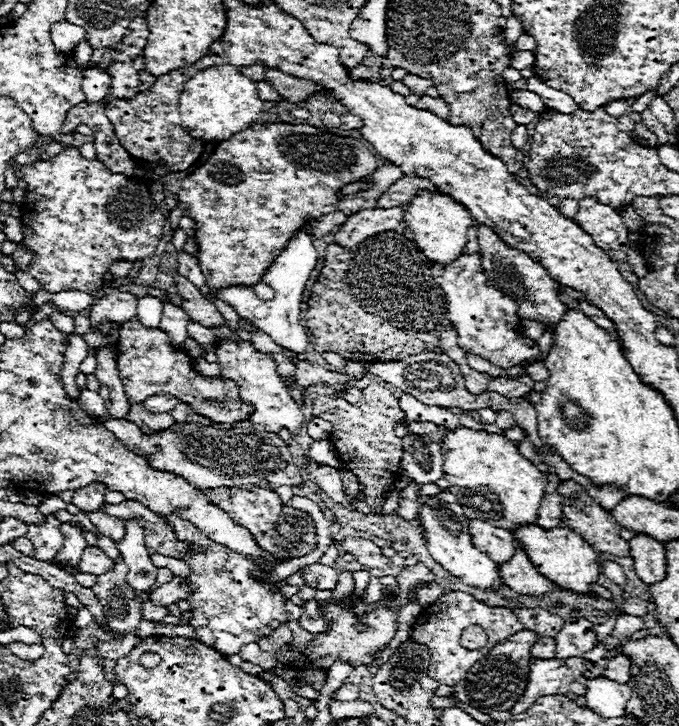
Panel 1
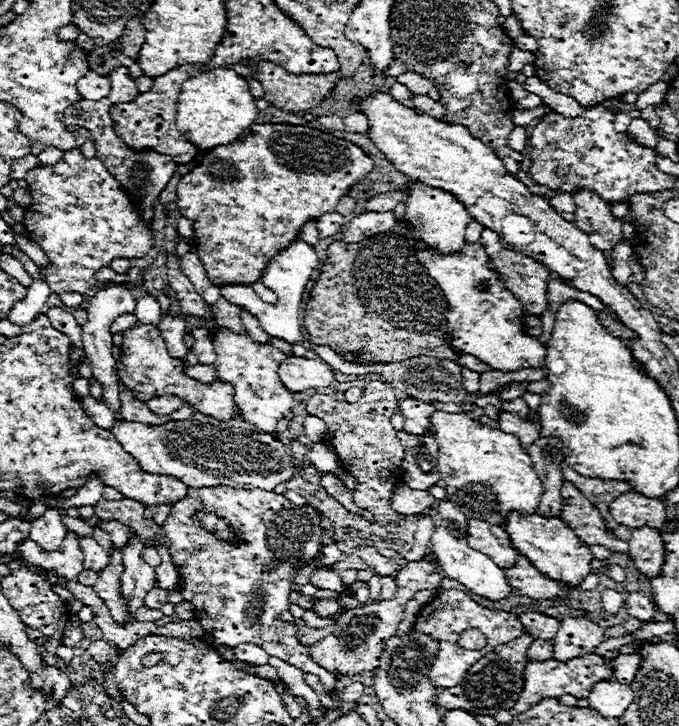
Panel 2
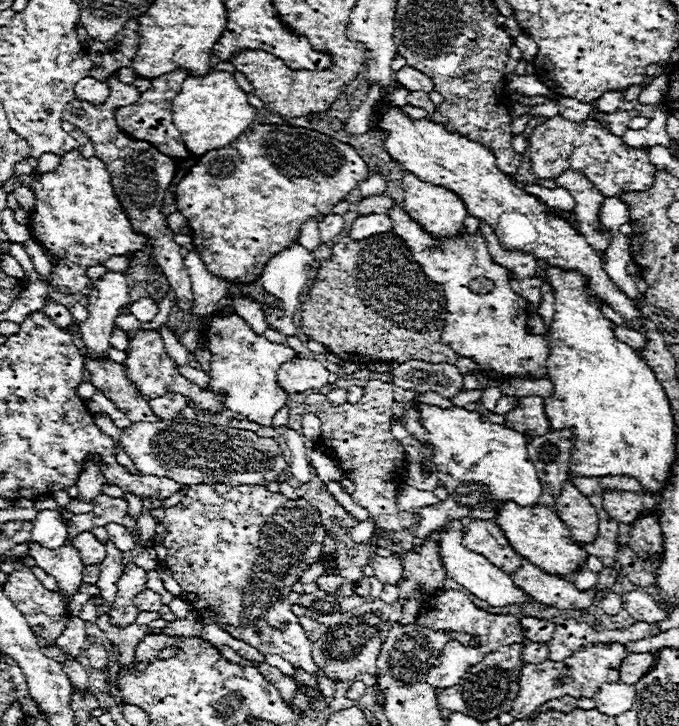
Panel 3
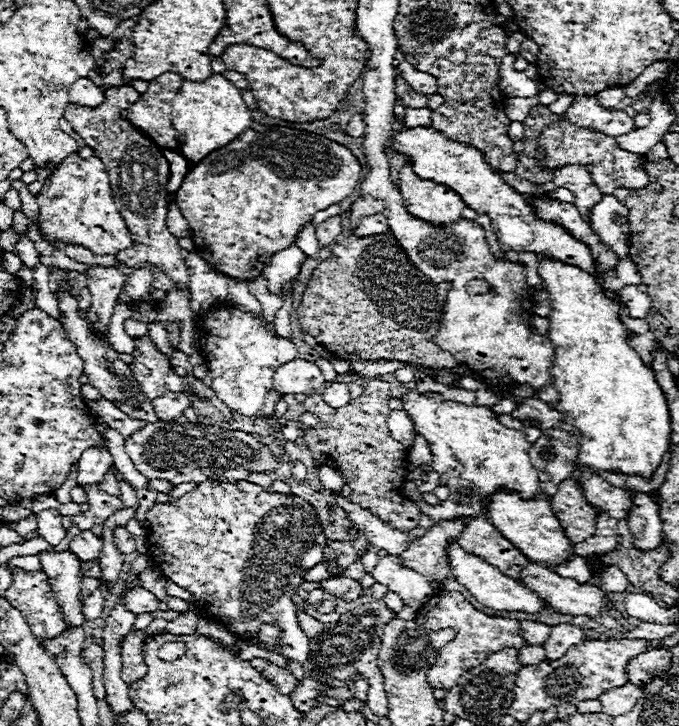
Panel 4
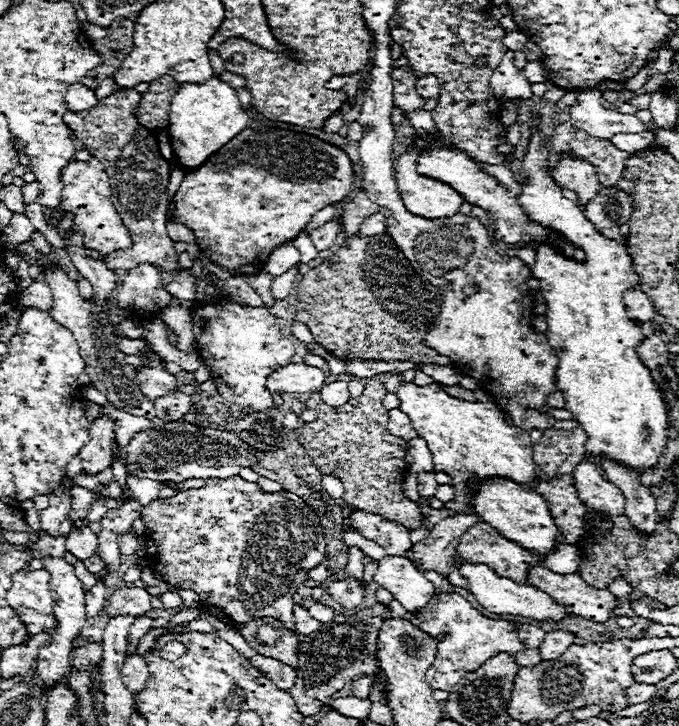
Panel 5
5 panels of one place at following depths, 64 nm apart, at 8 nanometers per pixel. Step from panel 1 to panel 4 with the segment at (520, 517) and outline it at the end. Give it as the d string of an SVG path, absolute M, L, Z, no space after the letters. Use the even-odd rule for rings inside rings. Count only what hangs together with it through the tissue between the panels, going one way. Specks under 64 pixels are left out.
M410 392L402 398L402 402L402 410L412 418L416 432L420 432L430 444L432 468L446 476L450 488L450 498L446 502L430 506L422 500L414 482L406 480L402 491L416 502L422 514L436 522L474 514L484 516L484 500L498 488L516 490L522 498L532 498L538 494L540 480L536 468L530 464L530 442L526 440L526 434L522 430L502 426L490 406L458 404L444 400L438 392Z

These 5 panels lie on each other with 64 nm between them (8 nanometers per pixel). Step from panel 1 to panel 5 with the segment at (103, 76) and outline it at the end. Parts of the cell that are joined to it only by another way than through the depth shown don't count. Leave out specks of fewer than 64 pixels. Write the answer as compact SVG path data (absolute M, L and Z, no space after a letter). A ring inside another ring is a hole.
M76 82L76 86L70 86L66 96L64 96L64 102L66 102L66 108L70 112L82 112L82 110L92 110L98 100L96 100L96 94L92 90L86 90L86 86L82 86L80 82Z

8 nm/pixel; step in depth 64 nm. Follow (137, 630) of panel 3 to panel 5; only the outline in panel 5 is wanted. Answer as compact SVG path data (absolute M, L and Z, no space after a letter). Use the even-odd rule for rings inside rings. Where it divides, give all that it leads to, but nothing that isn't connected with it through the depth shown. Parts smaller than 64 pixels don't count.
M132 654L122 668L122 682L124 686L130 690L130 694L136 698L142 690L142 686L148 680L148 666L144 662L144 658L140 658L138 654Z

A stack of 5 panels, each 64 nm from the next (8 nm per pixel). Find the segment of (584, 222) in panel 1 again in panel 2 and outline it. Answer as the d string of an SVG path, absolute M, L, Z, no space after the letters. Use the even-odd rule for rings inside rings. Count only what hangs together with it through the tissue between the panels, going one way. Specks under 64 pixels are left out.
M578 188L574 194L576 200L576 226L584 230L590 242L600 250L610 250L618 240L622 240L622 222L616 222L610 214L608 202L598 194Z

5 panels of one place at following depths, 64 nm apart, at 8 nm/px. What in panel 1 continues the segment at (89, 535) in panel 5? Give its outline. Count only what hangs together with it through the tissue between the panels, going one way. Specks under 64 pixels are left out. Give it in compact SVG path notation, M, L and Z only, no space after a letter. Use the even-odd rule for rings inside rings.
M86 546L78 570L86 572L86 574L100 576L100 574L108 572L112 566L114 566L114 562L98 546Z

